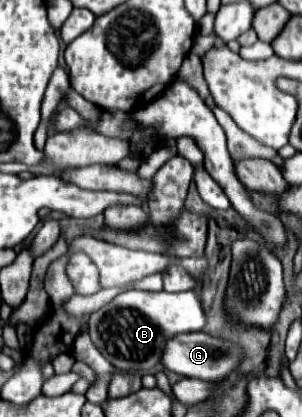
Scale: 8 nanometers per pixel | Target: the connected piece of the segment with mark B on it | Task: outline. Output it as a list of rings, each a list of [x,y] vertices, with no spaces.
[[[123,291],[89,317],[89,337],[103,357],[119,371],[151,371],[161,363],[167,341],[179,333],[203,331],[205,309],[197,291]]]

